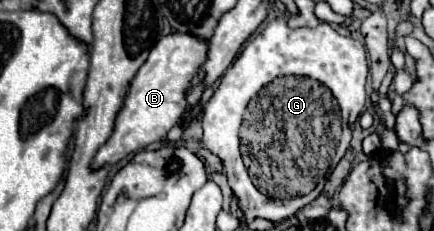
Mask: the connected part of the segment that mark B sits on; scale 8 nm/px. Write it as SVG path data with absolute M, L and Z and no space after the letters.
M173 33L163 37L149 53L147 61L141 65L137 75L131 81L129 93L121 111L117 113L113 135L93 157L91 169L101 169L105 165L117 165L123 157L145 149L147 145L161 141L167 131L179 121L179 115L185 109L185 89L195 77L197 69L205 61L205 41L197 41L185 33Z

